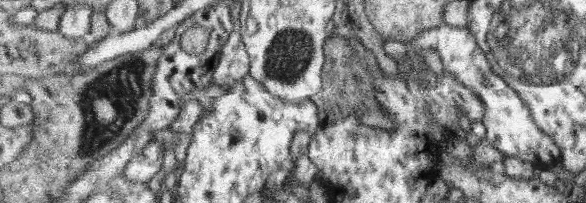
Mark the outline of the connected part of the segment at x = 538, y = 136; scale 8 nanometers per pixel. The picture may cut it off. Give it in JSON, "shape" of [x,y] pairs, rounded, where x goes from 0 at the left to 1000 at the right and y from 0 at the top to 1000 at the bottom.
{"shape":[[[754,118],[747,138],[715,163],[698,212],[706,236],[706,251],[701,251],[703,271],[718,236],[744,246],[754,296],[758,350],[771,360],[799,433],[812,448],[831,522],[823,601],[829,631],[829,675],[850,739],[865,768],[887,778],[925,823],[945,813],[959,788],[959,734],[949,709],[945,675],[918,621],[906,532],[894,502],[887,458],[840,335],[829,261],[802,143]]]}

